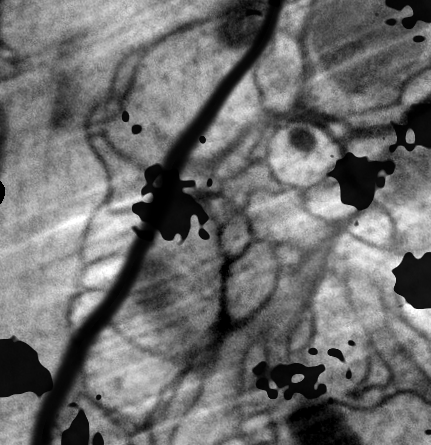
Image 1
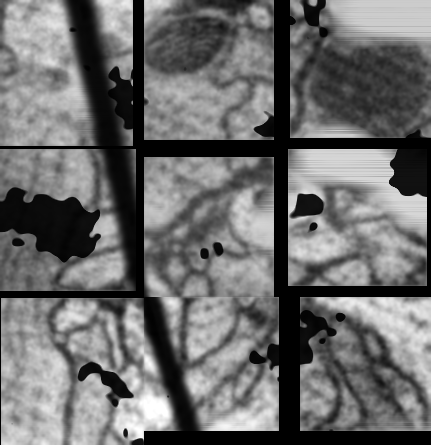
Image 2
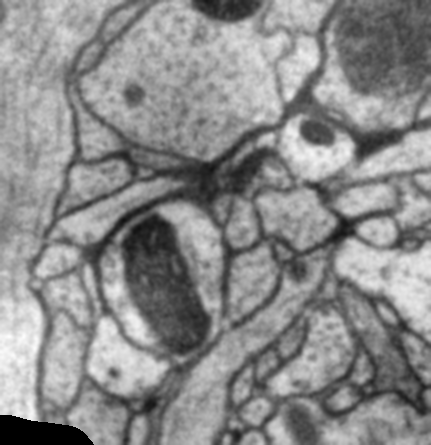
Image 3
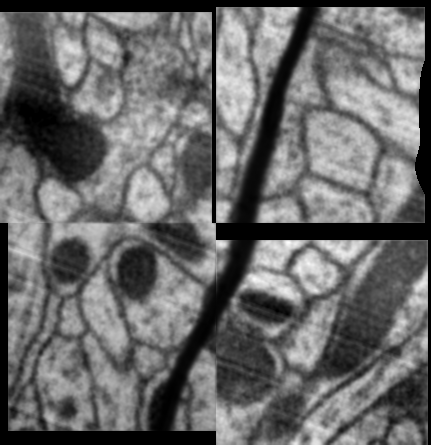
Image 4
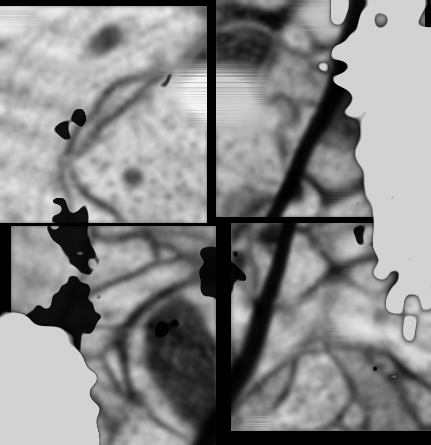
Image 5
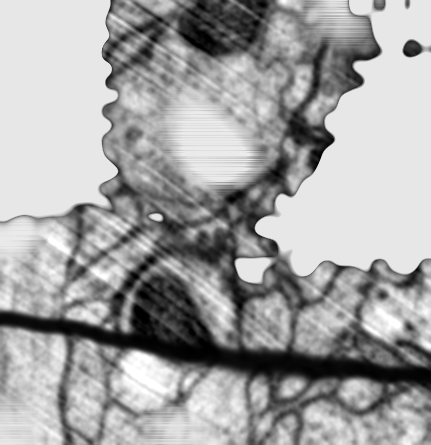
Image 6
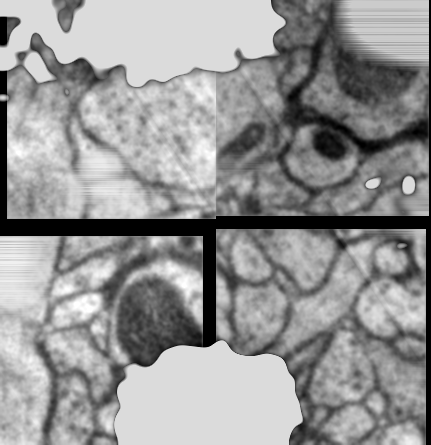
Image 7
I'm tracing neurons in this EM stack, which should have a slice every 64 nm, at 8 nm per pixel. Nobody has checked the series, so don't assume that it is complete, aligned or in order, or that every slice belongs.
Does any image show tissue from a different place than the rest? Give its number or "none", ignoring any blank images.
4

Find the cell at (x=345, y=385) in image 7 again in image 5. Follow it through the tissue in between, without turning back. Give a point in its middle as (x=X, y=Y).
(x=315, y=400)

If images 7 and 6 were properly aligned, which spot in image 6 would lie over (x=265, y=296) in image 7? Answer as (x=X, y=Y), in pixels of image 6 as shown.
(x=270, y=315)

